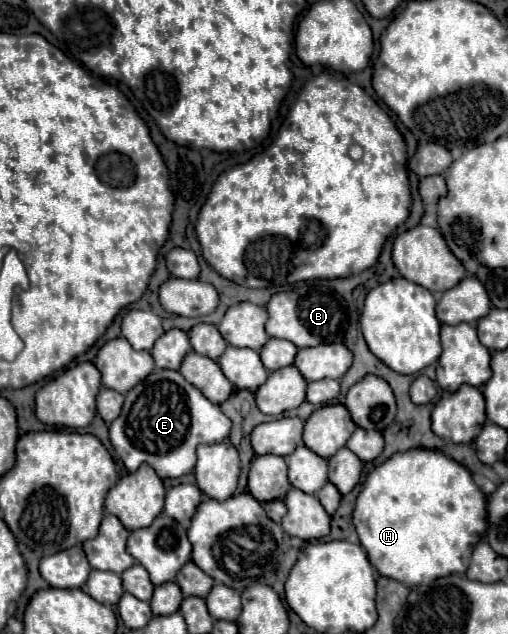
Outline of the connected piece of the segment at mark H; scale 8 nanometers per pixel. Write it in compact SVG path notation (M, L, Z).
M413 448L393 454L387 462L377 466L363 482L357 496L353 524L371 566L391 580L414 587L431 584L439 576L465 574L471 562L471 550L487 530L485 496L473 482L471 472L459 462L447 458L441 452L429 452L425 448Z

